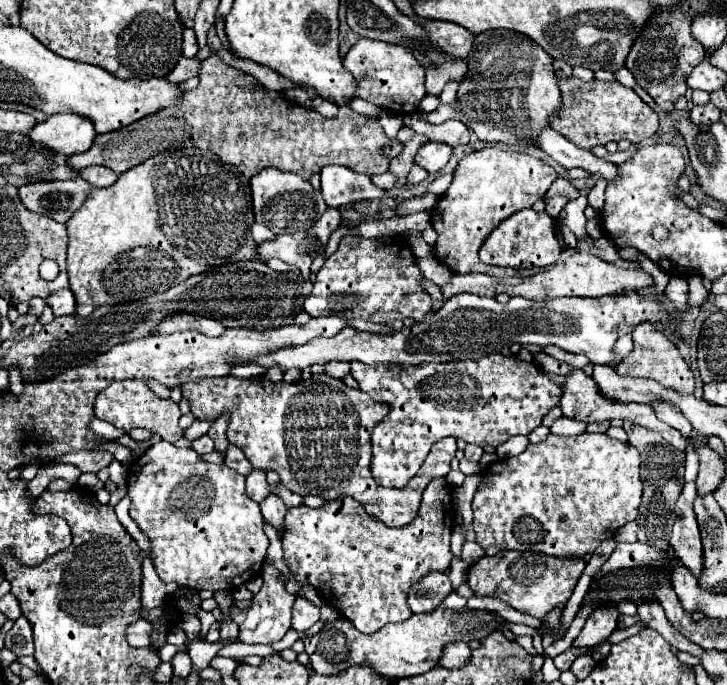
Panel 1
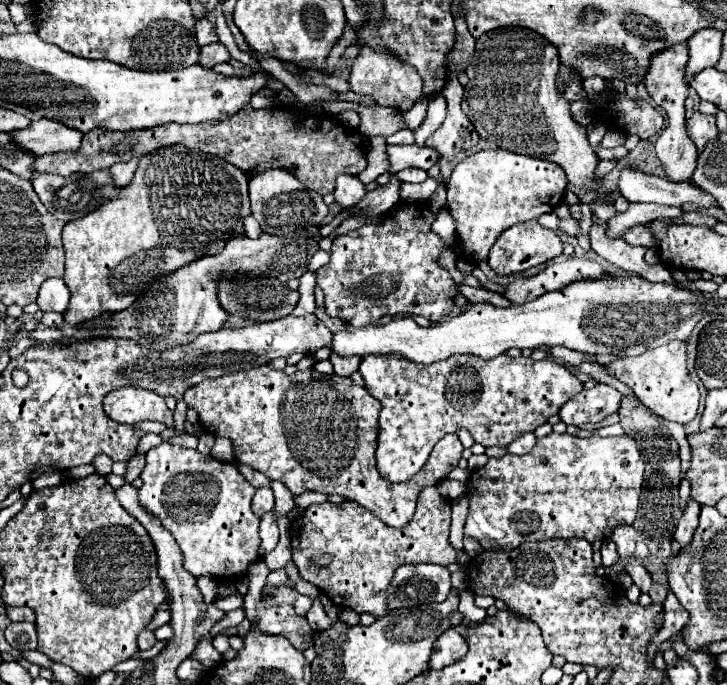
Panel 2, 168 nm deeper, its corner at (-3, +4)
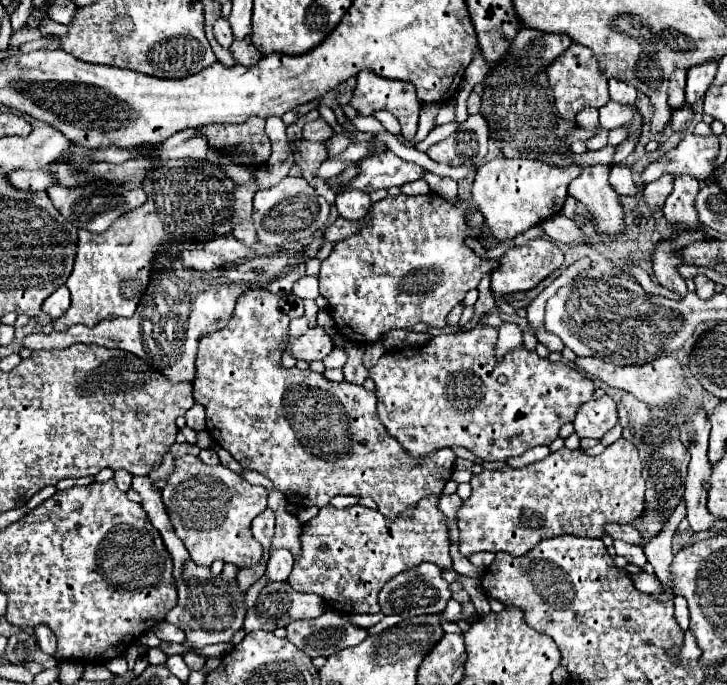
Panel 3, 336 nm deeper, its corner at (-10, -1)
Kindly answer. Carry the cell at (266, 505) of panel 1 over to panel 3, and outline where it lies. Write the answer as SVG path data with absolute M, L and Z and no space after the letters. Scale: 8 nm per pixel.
M275 548L275 550L271 550L271 558L267 562L265 576L271 582L285 582L289 578L289 574L291 574L293 564L295 564L295 560L293 560L293 556L291 556L289 550Z

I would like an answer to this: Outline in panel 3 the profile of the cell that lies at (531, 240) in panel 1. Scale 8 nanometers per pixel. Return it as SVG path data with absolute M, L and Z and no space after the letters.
M533 238L533 240L525 242L523 246L509 248L499 258L499 268L495 268L491 272L491 292L495 296L503 296L503 294L519 292L519 290L529 290L529 288L537 286L543 278L547 278L553 270L561 268L561 264L563 264L563 252L555 242L543 240L543 238Z

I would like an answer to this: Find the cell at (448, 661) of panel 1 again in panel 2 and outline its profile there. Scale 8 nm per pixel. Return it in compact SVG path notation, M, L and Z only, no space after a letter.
M448 629L440 639L436 639L436 647L432 649L432 661L428 661L428 669L444 669L446 665L452 665L460 661L468 653L466 639L454 631Z

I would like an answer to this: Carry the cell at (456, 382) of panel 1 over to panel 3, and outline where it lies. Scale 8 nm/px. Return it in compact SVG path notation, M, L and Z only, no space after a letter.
M475 326L459 334L439 334L427 348L401 348L385 352L369 370L379 398L377 414L387 432L403 446L403 450L419 460L445 446L463 446L483 460L507 460L521 456L533 446L551 444L559 436L559 428L573 422L581 404L593 398L595 384L583 372L569 364L551 364L527 348L509 352L503 364L495 360L495 328Z

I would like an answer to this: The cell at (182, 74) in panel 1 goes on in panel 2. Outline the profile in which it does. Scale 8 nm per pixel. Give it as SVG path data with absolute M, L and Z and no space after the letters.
M216 41L216 43L210 43L210 45L206 45L206 47L202 47L200 49L200 65L202 67L214 67L216 63L222 63L222 61L230 61L232 57L230 57L230 53L228 53L228 49L220 43L220 41Z

